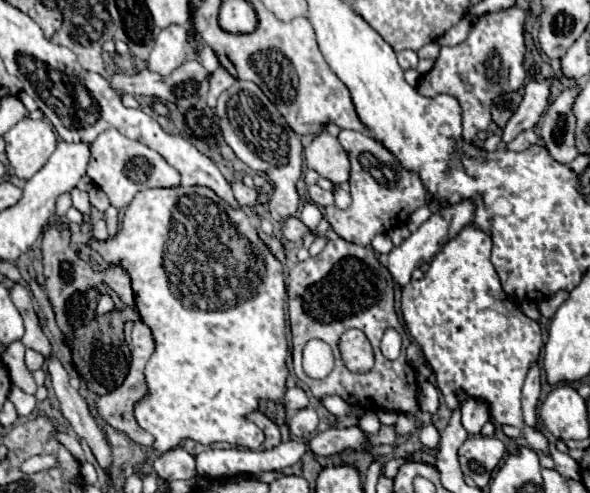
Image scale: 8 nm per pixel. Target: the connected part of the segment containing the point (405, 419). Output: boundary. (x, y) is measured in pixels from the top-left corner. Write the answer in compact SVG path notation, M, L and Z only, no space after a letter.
M400 414L398 422L396 422L396 434L406 436L414 430L414 426L416 426L416 418L412 414Z

